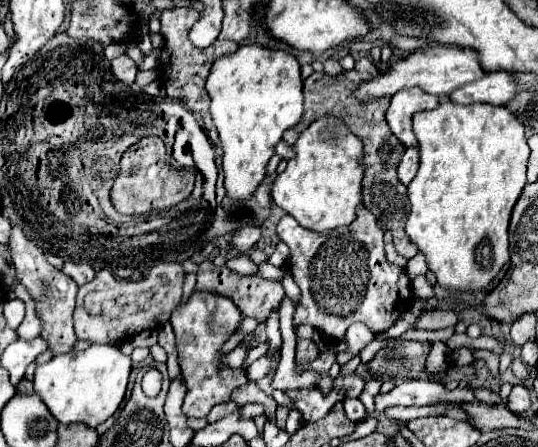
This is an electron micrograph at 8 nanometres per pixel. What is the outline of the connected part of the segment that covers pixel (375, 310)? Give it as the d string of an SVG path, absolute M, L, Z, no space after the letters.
M359 206L353 224L327 234L305 230L285 214L277 224L277 236L291 250L289 270L301 288L301 300L293 314L295 326L311 324L333 340L341 340L355 322L367 324L373 334L383 334L411 308L413 292L407 270L387 262L383 230L365 206Z

